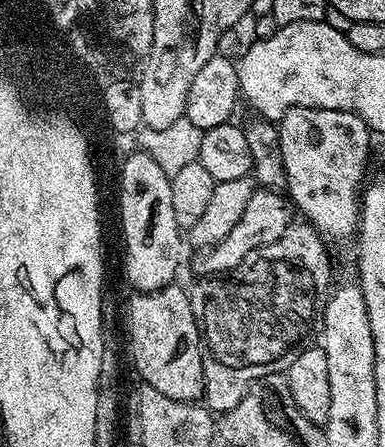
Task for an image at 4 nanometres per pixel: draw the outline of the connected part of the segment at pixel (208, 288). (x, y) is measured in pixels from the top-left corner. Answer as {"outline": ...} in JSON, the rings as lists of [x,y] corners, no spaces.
{"outline":[[[293,225],[278,241],[262,245],[262,249],[254,249],[254,253],[246,253],[239,265],[227,274],[200,277],[190,287],[202,349],[203,402],[213,413],[234,409],[256,380],[287,372],[288,367],[294,365],[294,357],[313,346],[321,334],[324,310],[334,286],[332,259],[328,256],[329,244],[324,236],[311,225],[303,226]]]}

